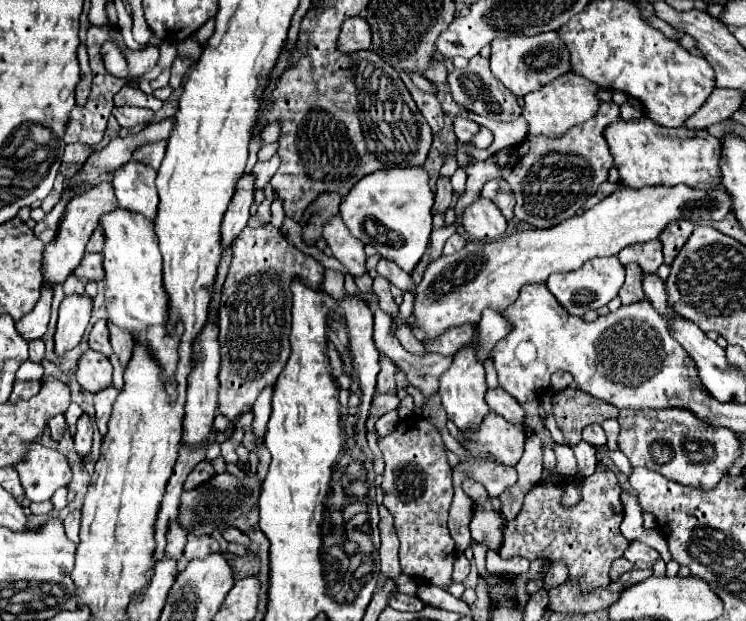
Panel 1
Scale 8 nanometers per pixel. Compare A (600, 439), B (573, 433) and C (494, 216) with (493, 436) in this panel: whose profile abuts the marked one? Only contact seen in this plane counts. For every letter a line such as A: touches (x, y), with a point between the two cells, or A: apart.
A: apart
B: apart
C: apart

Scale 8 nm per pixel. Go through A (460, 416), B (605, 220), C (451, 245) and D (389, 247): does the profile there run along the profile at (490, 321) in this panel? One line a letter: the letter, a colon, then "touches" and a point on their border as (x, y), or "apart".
A: touches (477, 355)
B: touches (485, 309)
C: apart
D: apart

